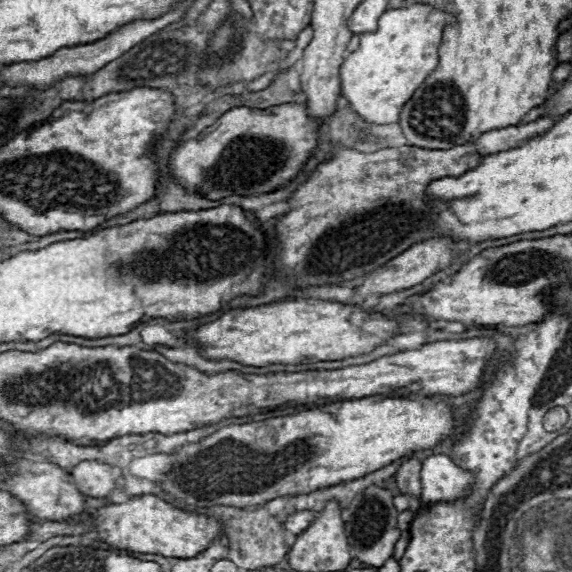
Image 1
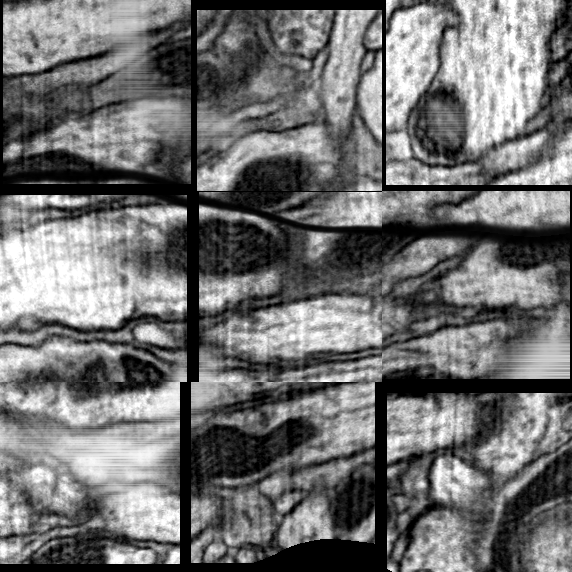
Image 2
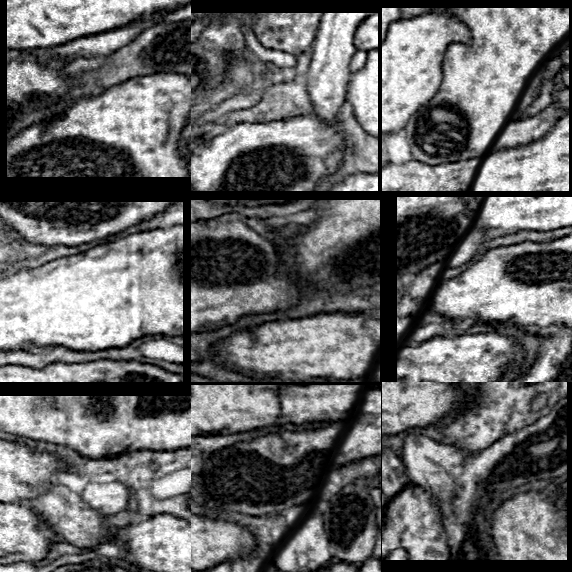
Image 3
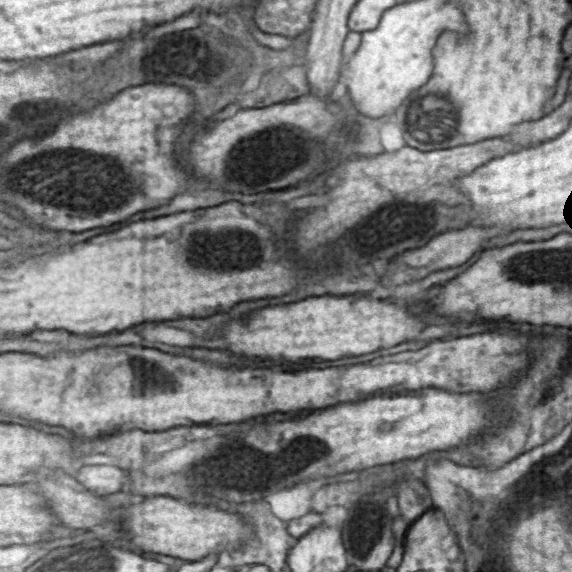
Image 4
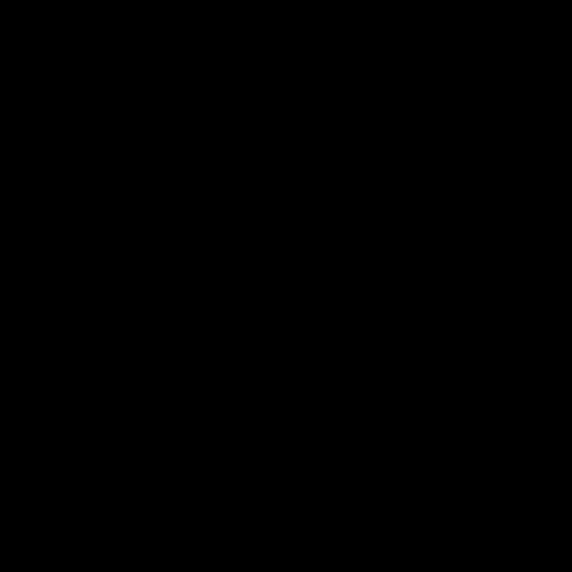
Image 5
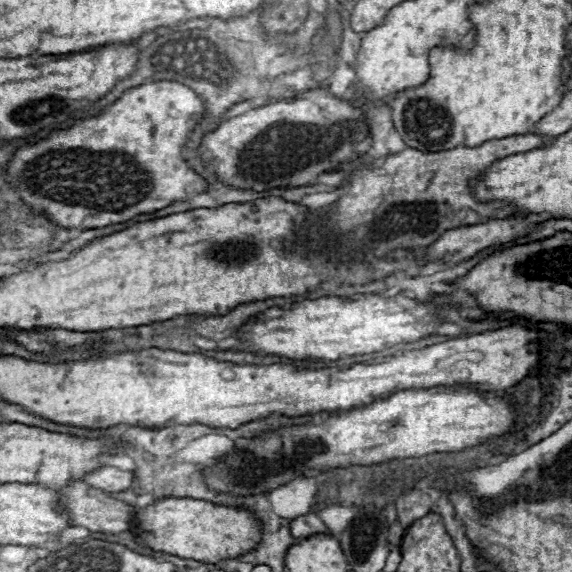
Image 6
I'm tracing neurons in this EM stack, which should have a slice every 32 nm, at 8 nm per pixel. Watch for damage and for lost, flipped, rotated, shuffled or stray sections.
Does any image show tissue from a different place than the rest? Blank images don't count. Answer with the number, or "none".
none

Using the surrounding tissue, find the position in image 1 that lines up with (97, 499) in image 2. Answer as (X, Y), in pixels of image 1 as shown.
(102, 510)

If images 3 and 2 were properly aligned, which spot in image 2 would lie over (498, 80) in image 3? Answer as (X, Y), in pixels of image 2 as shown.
(486, 68)

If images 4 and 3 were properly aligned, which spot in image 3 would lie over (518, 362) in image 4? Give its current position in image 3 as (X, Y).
(523, 361)

